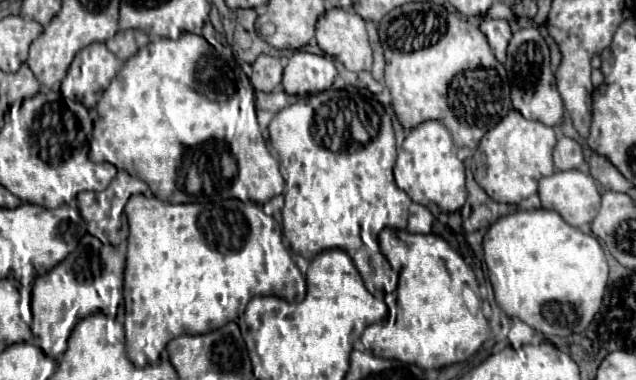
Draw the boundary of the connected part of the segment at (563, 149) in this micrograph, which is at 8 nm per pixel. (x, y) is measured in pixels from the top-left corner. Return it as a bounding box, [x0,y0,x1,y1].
[554,137,586,171]

